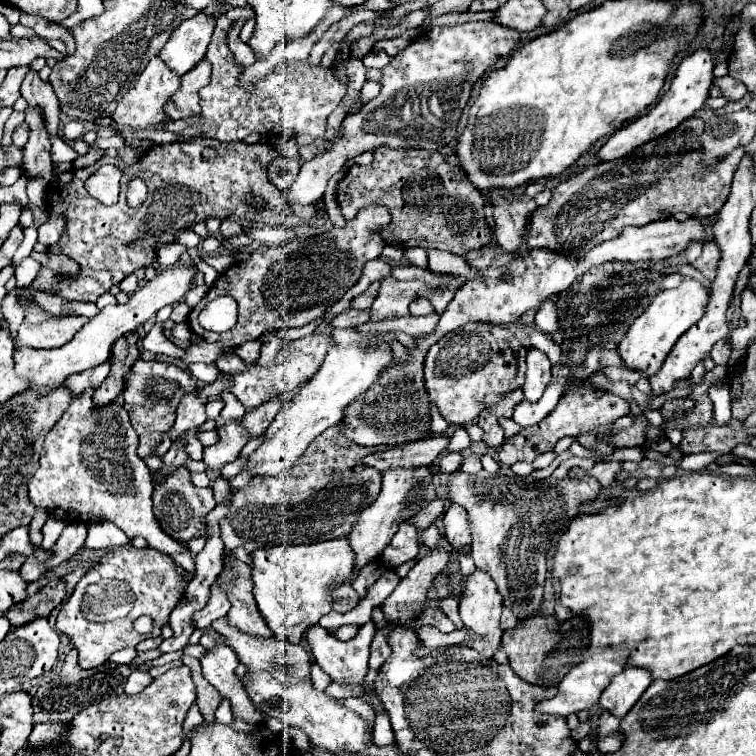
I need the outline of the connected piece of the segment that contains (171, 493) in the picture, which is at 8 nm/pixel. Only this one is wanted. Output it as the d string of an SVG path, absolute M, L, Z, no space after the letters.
M180 467L174 475L166 477L152 493L152 511L160 527L166 535L174 537L176 541L188 543L194 537L206 537L208 525L206 517L216 507L212 489L198 489L190 483L190 471L186 467Z

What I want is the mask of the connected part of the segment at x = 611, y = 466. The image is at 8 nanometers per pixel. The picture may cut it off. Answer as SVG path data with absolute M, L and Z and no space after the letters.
M606 461L606 463L600 463L600 465L594 465L592 471L588 471L594 479L598 479L600 485L610 485L618 471L622 469L622 461Z

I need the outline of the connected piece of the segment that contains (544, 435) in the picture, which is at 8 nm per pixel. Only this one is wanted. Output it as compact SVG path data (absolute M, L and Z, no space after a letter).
M584 385L582 389L574 389L574 393L564 393L558 401L558 405L554 407L554 411L550 415L546 415L538 425L526 427L520 433L506 437L504 445L498 451L498 459L502 465L514 465L518 461L526 461L532 463L540 453L554 449L554 445L566 437L566 435L580 435L580 433L588 433L606 425L612 425L616 419L620 419L622 415L628 415L630 405L612 393L604 393L598 389L590 389L588 385Z

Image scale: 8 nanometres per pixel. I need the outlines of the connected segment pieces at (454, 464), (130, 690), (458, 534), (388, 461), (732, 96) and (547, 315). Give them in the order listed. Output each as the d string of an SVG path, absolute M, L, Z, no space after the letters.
M446 453L446 455L440 459L438 467L440 467L442 473L454 473L454 471L458 471L460 463L462 463L462 455L460 455L460 453Z
M132 671L132 673L130 673L130 677L128 677L128 681L126 681L124 691L126 691L126 695L136 695L136 693L140 693L140 691L142 691L146 685L150 685L150 683L152 683L150 673Z
M450 507L444 515L444 529L446 539L454 551L466 551L470 549L470 527L468 517L462 515L464 511L460 507Z
M436 435L426 441L408 443L402 447L392 447L386 451L376 451L364 457L364 465L370 465L374 469L380 469L380 473L386 473L390 469L398 467L414 467L414 465L432 465L434 459L446 451L450 443L450 437Z
M730 75L714 79L714 85L718 85L722 97L726 97L728 101L740 101L740 99L748 93L748 91L746 91L746 85L742 85L740 81L736 81L736 79L730 77Z
M544 301L536 313L536 321L534 321L536 329L550 335L550 339L558 345L564 343L564 331L562 331L562 325L558 323L558 315L556 315L556 309L552 307L550 301Z

